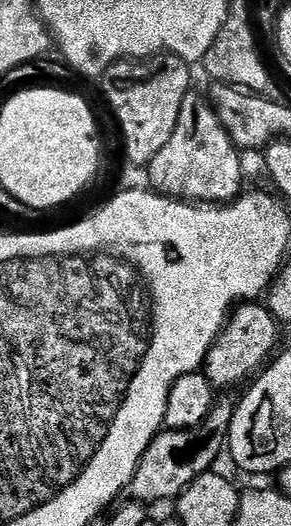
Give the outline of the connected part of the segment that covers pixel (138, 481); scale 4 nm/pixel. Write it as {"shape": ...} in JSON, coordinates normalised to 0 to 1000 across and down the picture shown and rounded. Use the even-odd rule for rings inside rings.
{"shape":[[[739,766],[715,795],[687,817],[649,814],[615,821],[560,817],[533,829],[529,838],[474,880],[474,892],[447,911],[440,935],[464,952],[519,962],[540,951],[595,952],[636,932],[677,905],[694,905],[739,888],[749,865],[770,859],[770,831],[790,819],[790,798],[804,791],[794,770]]]}

